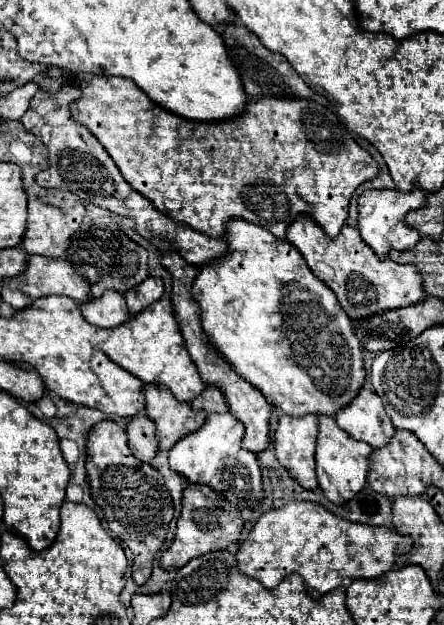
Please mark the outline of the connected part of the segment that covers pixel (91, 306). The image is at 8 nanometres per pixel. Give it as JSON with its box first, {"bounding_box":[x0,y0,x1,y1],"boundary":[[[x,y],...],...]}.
{"bounding_box":[80,289,130,329],"boundary":[[[114,289],[104,291],[104,295],[98,299],[92,297],[90,301],[84,301],[80,305],[80,311],[86,317],[86,321],[98,327],[106,327],[106,329],[118,327],[130,319],[124,295]]]}

